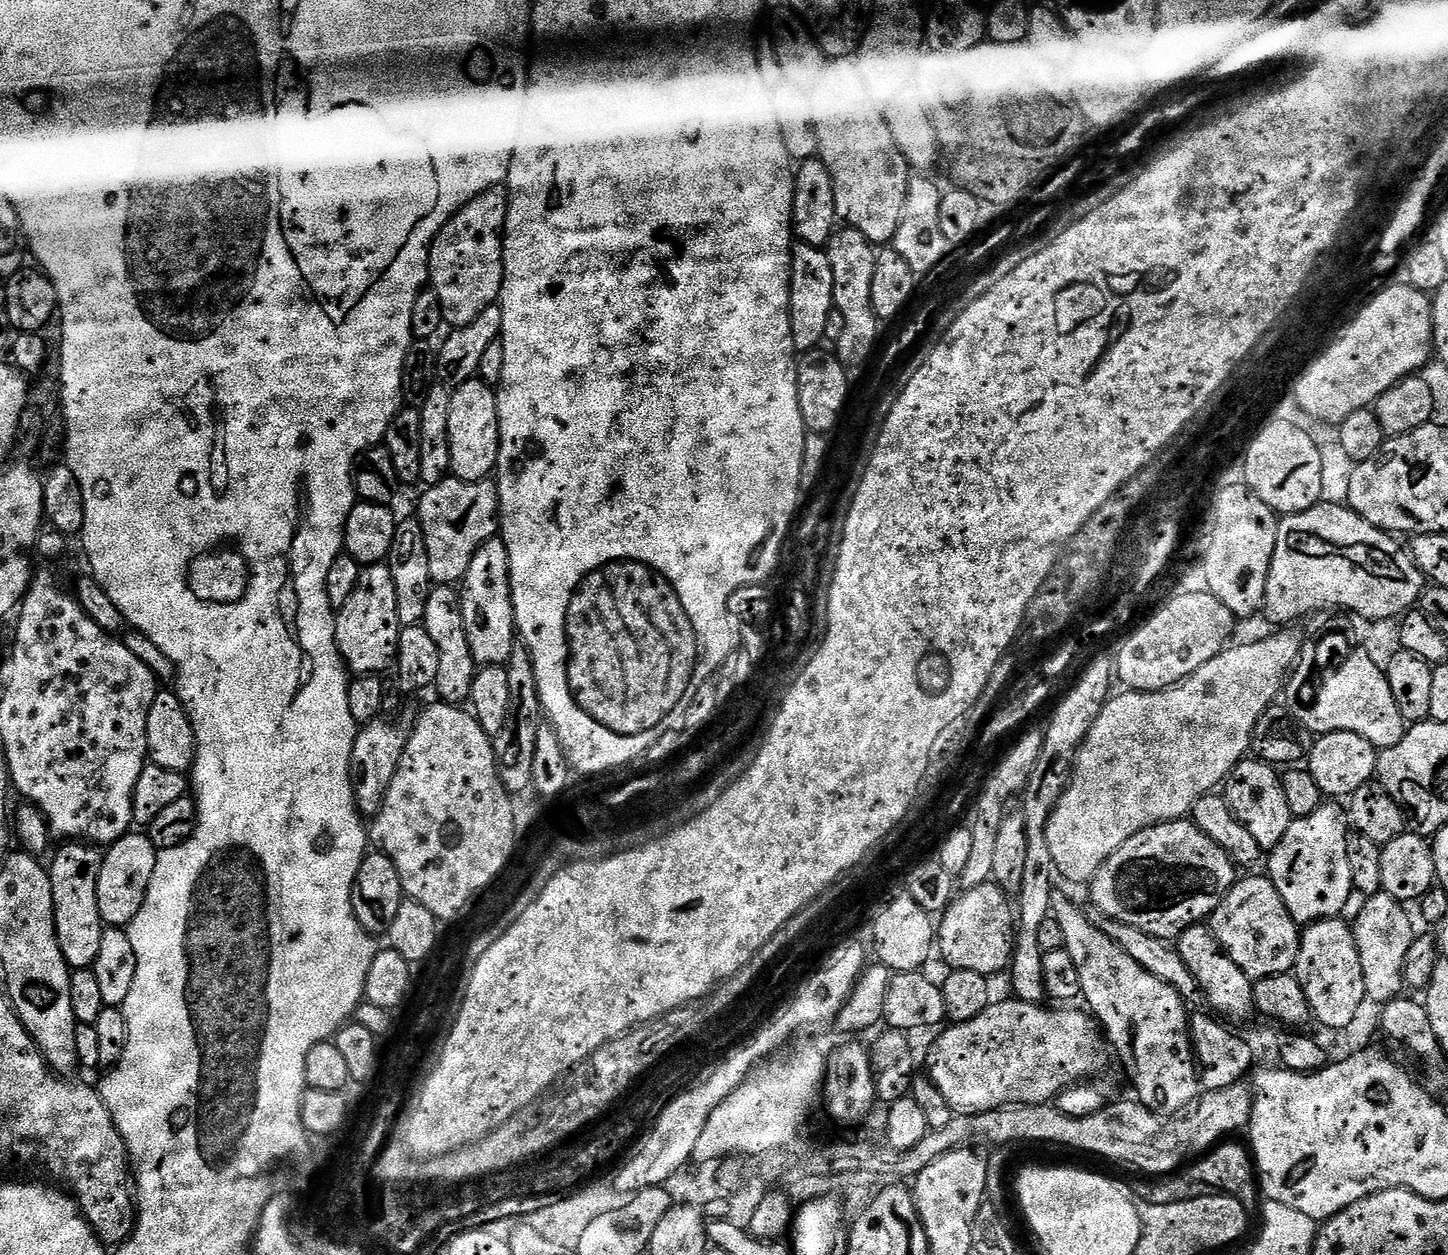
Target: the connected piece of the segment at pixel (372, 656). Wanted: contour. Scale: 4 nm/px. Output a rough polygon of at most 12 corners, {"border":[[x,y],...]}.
{"border":[[387,563],[361,571],[336,612],[349,673],[395,665],[402,625]]}

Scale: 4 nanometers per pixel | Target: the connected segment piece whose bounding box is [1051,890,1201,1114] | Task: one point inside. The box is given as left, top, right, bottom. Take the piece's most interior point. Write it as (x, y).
(1143, 1018)

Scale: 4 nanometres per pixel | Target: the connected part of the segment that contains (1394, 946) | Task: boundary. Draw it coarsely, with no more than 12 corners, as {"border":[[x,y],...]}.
{"border":[[1369,896],[1354,921],[1366,994],[1377,1005],[1406,988],[1414,939],[1401,901]]}

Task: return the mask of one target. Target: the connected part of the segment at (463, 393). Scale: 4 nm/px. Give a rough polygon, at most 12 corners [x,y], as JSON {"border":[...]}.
{"border":[[496,388],[450,398],[451,475],[489,479],[500,457]]}

